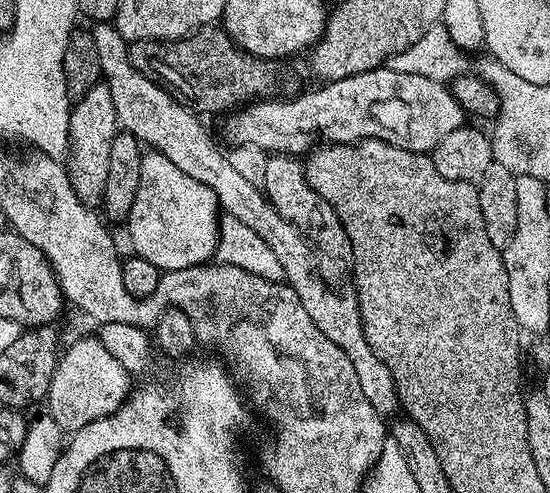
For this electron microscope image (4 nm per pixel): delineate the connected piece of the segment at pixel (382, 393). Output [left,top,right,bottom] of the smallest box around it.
[89,22,398,415]

